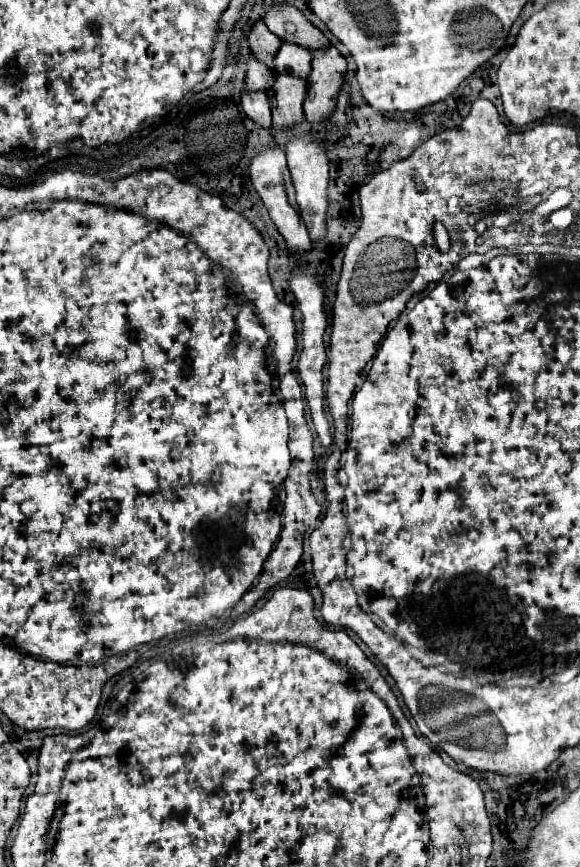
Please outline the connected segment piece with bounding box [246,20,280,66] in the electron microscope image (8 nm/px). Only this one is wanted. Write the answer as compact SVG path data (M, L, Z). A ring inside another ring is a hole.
M258 20L250 28L250 32L248 32L246 38L248 38L250 50L254 50L254 54L258 54L258 58L262 58L262 62L266 62L268 66L274 66L270 62L270 58L274 58L274 50L278 50L280 38L276 34L272 34L262 20Z

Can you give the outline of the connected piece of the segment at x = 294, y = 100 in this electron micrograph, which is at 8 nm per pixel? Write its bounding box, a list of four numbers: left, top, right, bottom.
[270,74,306,128]

